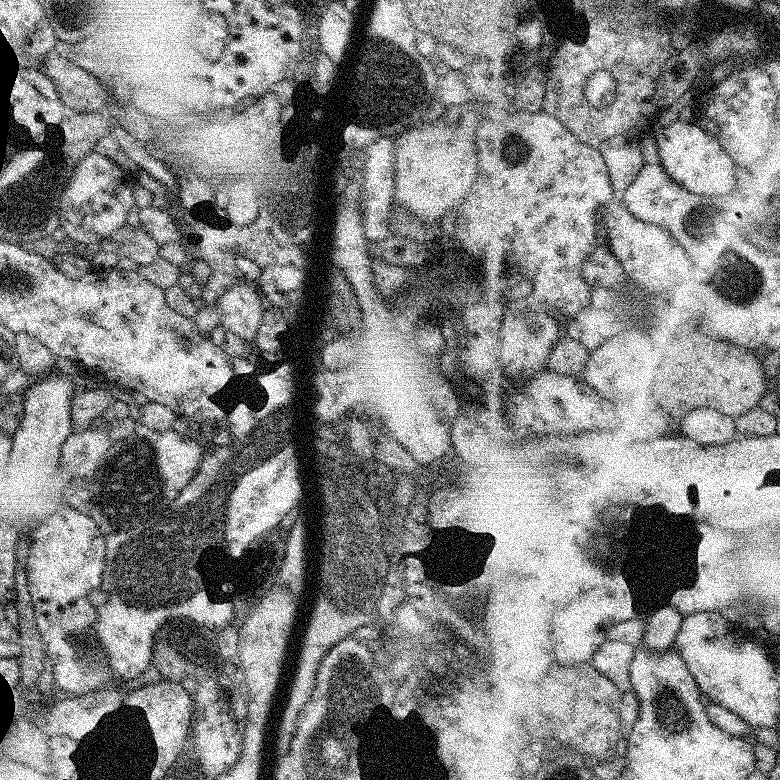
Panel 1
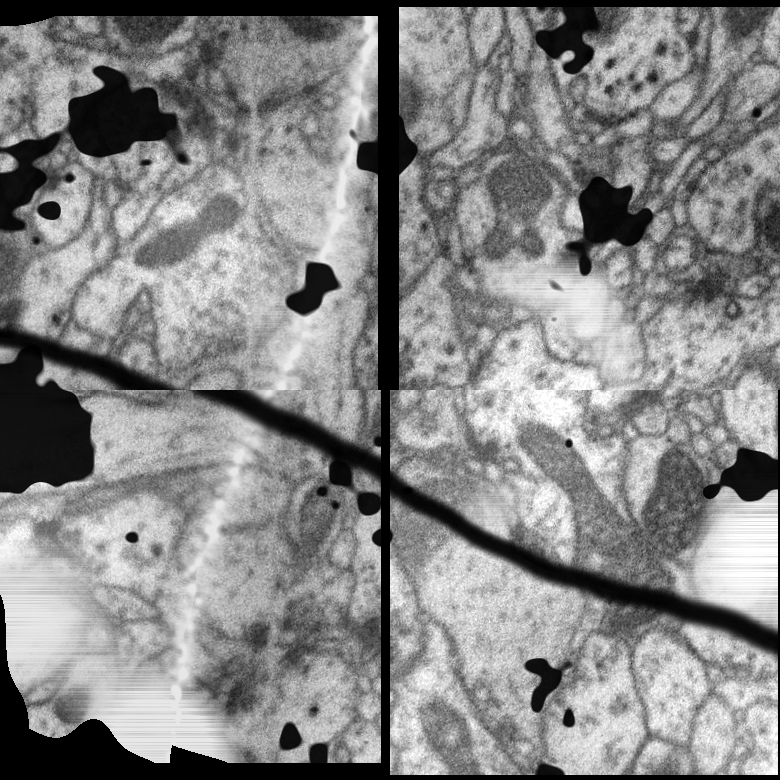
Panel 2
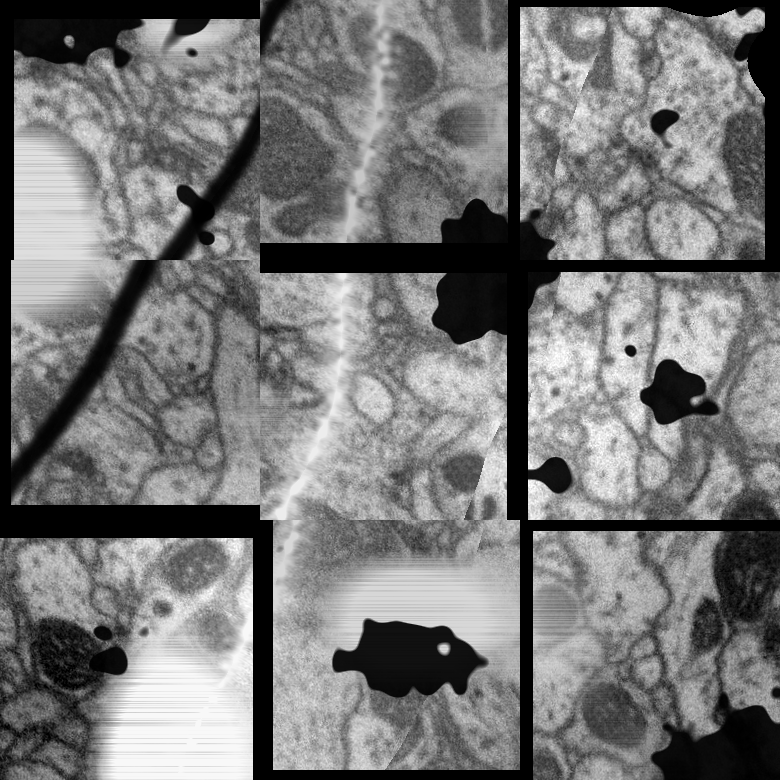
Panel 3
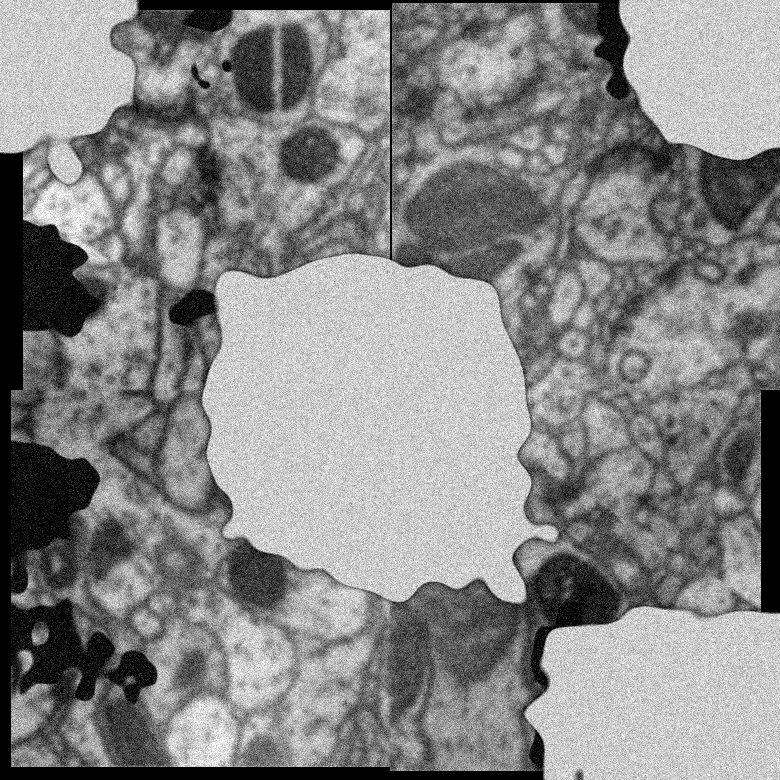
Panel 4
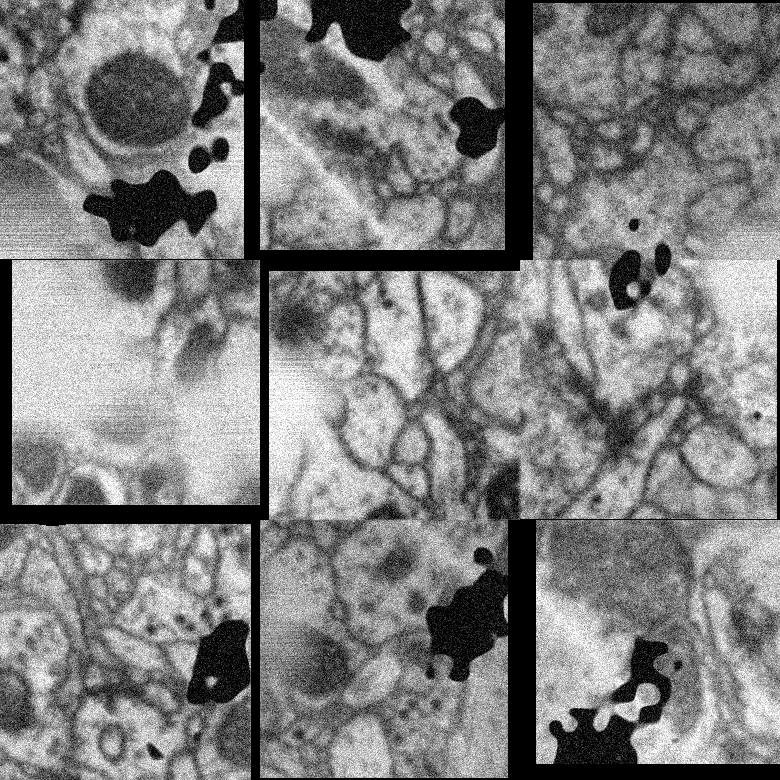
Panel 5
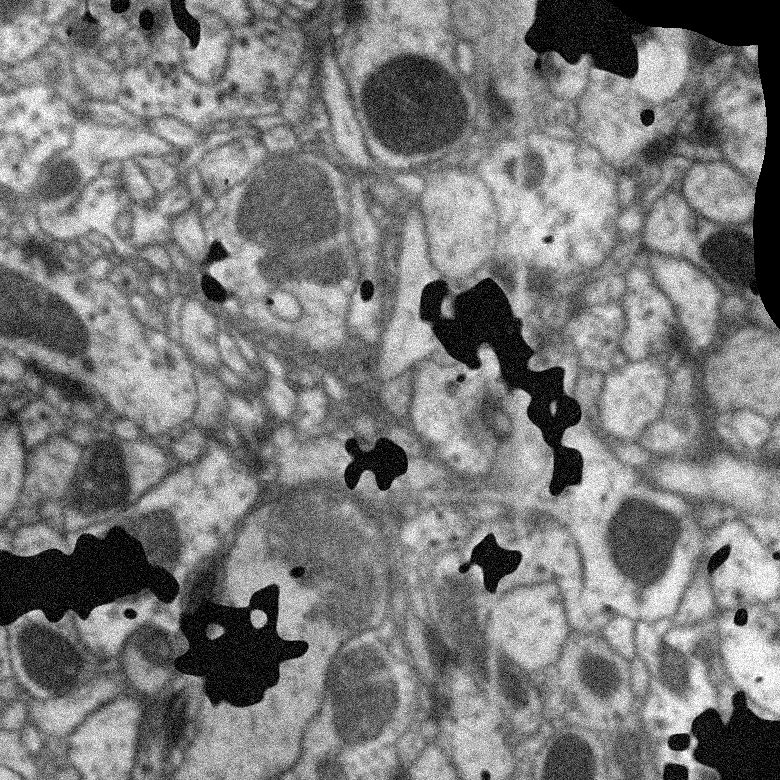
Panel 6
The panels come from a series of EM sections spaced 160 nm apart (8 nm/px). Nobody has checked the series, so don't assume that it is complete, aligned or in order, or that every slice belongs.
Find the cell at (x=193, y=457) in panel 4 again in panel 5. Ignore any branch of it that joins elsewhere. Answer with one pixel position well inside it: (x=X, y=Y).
(x=375, y=413)

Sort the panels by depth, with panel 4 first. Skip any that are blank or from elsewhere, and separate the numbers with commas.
4, 3, 5, 6, 1, 2

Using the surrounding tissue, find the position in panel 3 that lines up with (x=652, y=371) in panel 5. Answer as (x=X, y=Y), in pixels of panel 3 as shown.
(x=610, y=135)

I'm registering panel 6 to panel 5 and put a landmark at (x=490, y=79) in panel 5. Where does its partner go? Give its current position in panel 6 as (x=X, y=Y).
(x=223, y=331)

